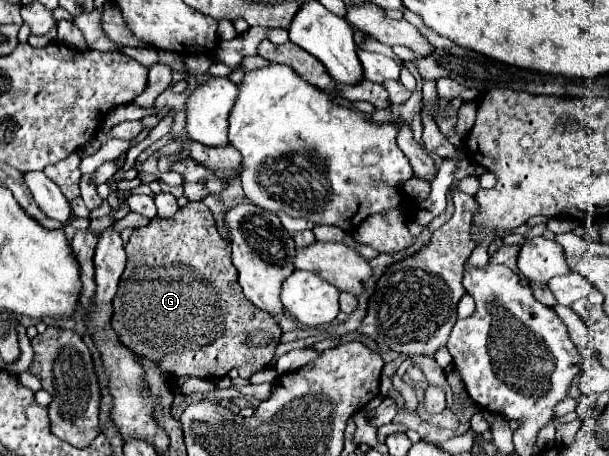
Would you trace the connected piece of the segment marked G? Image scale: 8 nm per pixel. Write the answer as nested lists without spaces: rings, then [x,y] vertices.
[[[190,202],[186,208],[180,208],[172,218],[152,218],[148,226],[144,228],[136,228],[126,244],[126,254],[128,254],[128,262],[126,262],[126,270],[124,274],[120,276],[120,286],[118,286],[118,292],[114,296],[114,316],[112,316],[112,328],[118,332],[118,338],[122,340],[122,344],[126,344],[128,348],[132,348],[138,356],[144,356],[156,364],[160,364],[162,372],[174,372],[174,376],[196,376],[196,378],[208,378],[208,380],[214,380],[214,378],[224,378],[228,376],[228,372],[232,368],[236,368],[240,372],[242,378],[250,378],[254,372],[258,370],[264,370],[272,358],[274,358],[274,350],[278,346],[278,340],[282,336],[282,330],[278,326],[278,322],[272,318],[272,316],[266,316],[266,312],[260,312],[250,300],[246,300],[242,296],[242,288],[238,284],[238,274],[236,274],[236,268],[230,260],[230,240],[222,238],[218,228],[216,228],[216,222],[214,222],[214,216],[212,212],[202,204],[202,202]]]

